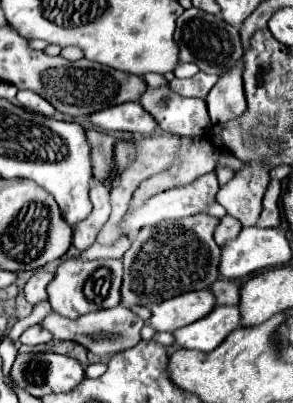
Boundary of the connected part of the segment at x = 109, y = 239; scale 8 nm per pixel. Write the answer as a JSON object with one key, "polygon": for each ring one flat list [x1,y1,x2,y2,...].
{"polygon":[[154,134,154,136,146,136,142,142,134,142,136,150,138,150,138,156,134,158,134,162,124,170,118,186,114,187,110,191,111,202,111,214,104,225,102,230,97,236,97,242,100,244,114,244,121,236,119,231,119,223,122,220,126,208,128,208,128,202,132,198,132,192,138,188,138,184,146,178,150,178,152,174,156,172,162,172,166,168,170,168,172,164,176,164,176,152,178,152,178,144,180,144,180,138,178,136,170,136,170,134]]}

